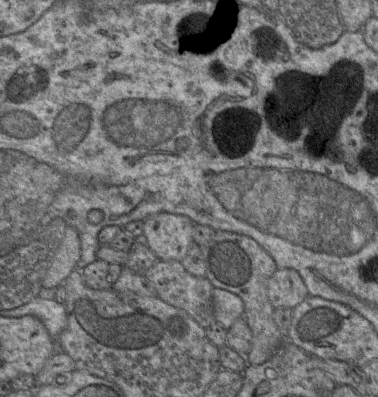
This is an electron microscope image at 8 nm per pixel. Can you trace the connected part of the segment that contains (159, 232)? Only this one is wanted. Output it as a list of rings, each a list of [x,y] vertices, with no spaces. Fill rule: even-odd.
[[[156,213],[143,220],[142,240],[159,260],[180,262],[194,243],[194,224],[186,216]]]

